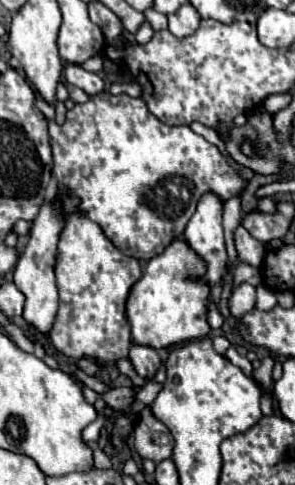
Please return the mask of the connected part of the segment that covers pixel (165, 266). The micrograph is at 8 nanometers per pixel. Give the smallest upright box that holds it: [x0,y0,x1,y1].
[127,239,211,349]

